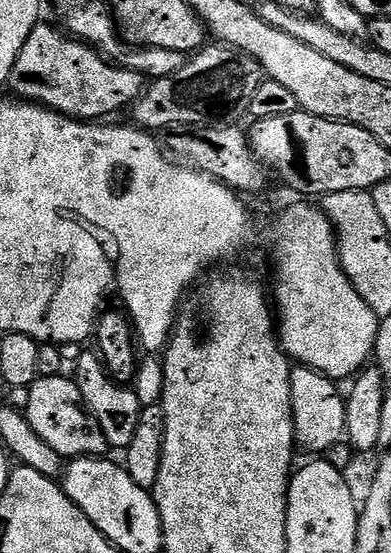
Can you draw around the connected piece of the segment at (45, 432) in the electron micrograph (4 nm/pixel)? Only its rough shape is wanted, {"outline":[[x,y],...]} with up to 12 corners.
{"outline":[[38,377],[23,413],[62,459],[106,453],[72,377]]}

